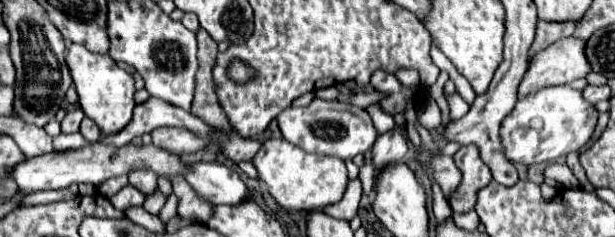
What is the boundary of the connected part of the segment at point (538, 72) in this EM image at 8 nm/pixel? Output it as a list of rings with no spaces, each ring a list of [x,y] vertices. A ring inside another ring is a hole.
[[[568,36],[544,52],[536,54],[520,82],[518,96],[528,96],[546,86],[570,84],[576,78],[590,74],[590,62],[586,58],[586,40]]]

